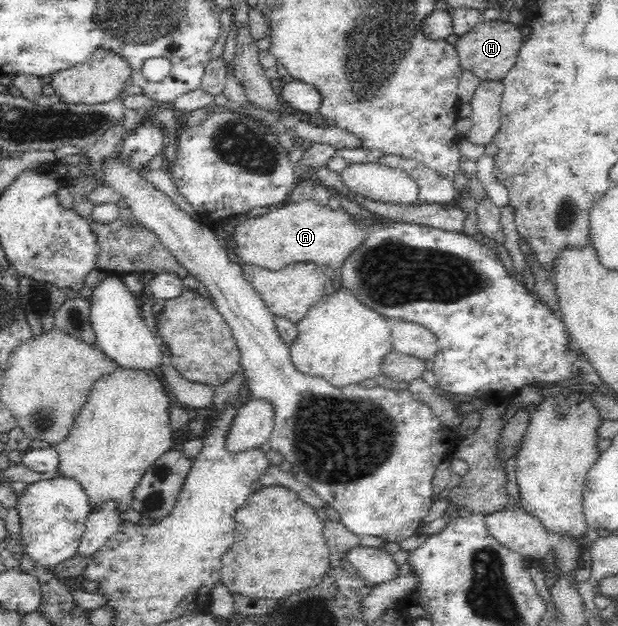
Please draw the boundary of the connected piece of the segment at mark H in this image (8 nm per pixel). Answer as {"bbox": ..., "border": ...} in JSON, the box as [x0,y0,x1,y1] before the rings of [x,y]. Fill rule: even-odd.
{"bbox":[455,16,526,80],"border":[[[503,16],[496,21],[484,20],[476,25],[476,28],[459,36],[455,50],[459,56],[461,68],[471,71],[480,80],[501,80],[516,63],[521,46],[526,41],[519,28]]]}

